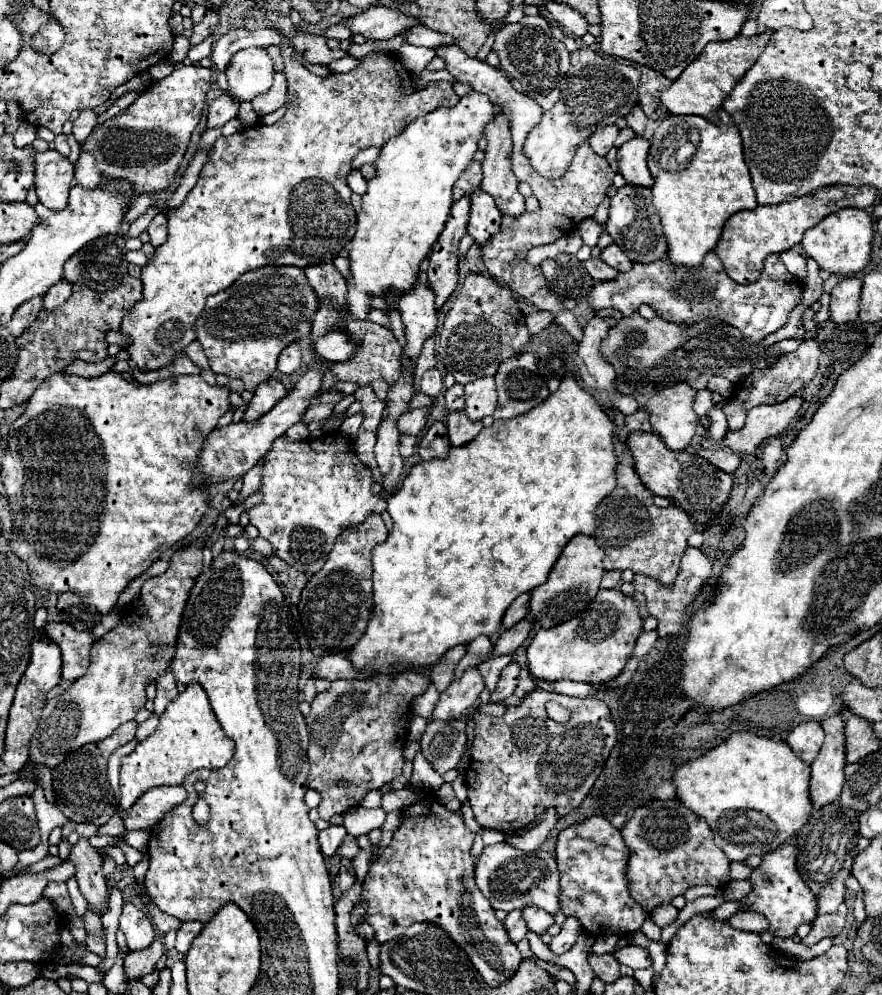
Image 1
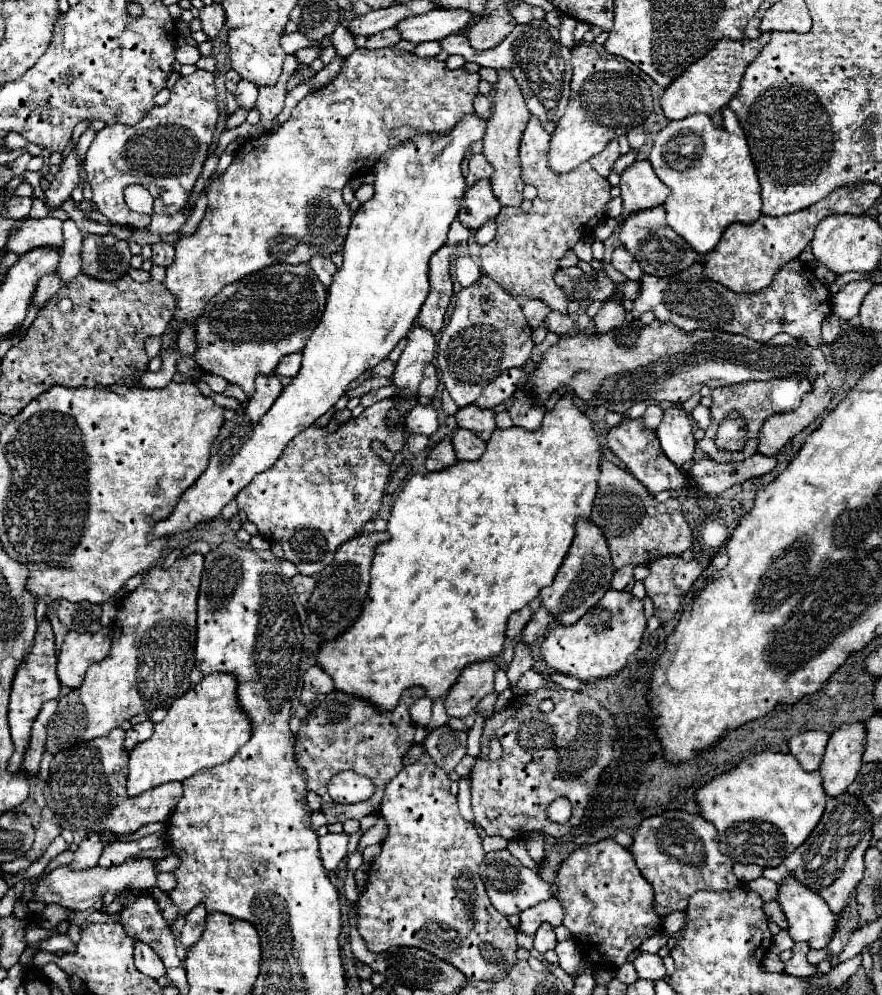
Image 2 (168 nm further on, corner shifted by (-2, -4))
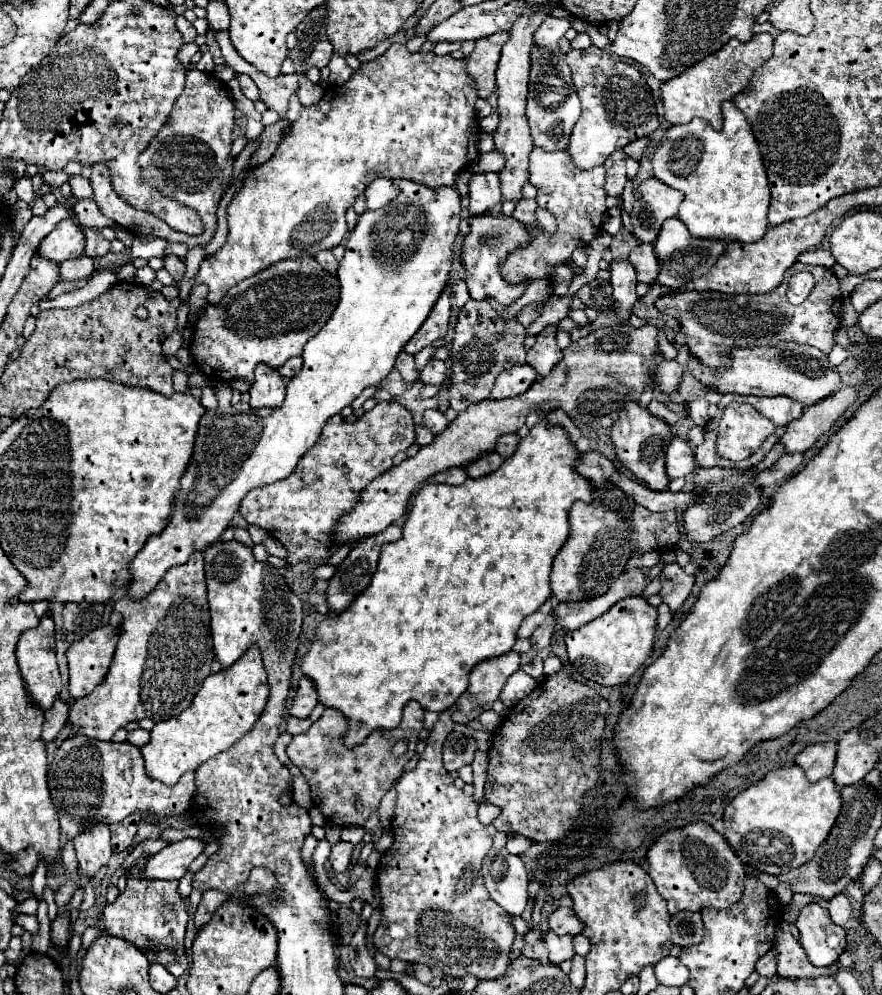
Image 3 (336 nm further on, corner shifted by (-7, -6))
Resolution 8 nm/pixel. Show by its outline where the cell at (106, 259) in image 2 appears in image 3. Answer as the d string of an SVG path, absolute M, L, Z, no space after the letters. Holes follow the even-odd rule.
M89 229L85 233L85 239L87 239L87 249L85 249L85 255L89 257L103 257L109 253L109 247L111 243L97 231L97 229Z

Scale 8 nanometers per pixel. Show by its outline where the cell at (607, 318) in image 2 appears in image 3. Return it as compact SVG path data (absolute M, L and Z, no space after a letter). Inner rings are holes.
M617 259L617 261L611 261L609 273L611 273L611 287L613 287L617 317L625 317L631 311L633 303L637 301L635 269L627 259Z

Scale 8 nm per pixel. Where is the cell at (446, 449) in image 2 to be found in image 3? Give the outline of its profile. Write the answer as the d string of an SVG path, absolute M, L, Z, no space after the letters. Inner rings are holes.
M455 467L455 469L449 469L445 473L435 475L437 483L447 483L447 485L461 485L465 479L467 479L467 473L463 467Z

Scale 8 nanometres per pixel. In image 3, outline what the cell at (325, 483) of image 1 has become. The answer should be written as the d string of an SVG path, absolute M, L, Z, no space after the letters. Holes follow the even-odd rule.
M397 401L377 403L371 411L363 413L355 421L347 421L343 415L335 415L327 421L323 435L315 449L307 453L307 457L301 459L295 473L283 481L277 481L267 487L251 489L247 497L241 501L239 513L247 519L247 523L257 525L265 529L271 537L281 541L281 545L287 549L287 563L295 565L299 561L313 561L317 565L325 563L331 549L331 531L335 523L341 519L341 515L349 513L353 505L359 501L359 493L365 485L369 485L375 477L379 477L383 471L393 467L393 458L399 451L407 451L415 443L415 423L411 413Z

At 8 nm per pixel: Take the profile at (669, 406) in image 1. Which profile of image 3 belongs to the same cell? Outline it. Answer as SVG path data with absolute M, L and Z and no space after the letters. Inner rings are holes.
M673 437L669 443L667 455L665 455L665 469L669 479L687 477L695 471L695 459L693 459L693 447L687 443L687 439Z

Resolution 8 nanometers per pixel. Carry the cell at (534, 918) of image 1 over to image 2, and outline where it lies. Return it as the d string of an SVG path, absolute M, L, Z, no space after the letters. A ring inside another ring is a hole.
M544 923L540 927L540 931L534 935L534 949L538 949L540 953L546 953L548 949L554 949L556 947L556 937L554 937L554 927L548 923Z

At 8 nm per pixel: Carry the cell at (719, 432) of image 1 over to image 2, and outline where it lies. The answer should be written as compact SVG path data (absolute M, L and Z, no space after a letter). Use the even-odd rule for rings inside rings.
M698 405L698 407L692 411L692 417L694 417L694 421L696 421L696 425L698 425L700 429L710 427L710 409L708 409L708 407Z

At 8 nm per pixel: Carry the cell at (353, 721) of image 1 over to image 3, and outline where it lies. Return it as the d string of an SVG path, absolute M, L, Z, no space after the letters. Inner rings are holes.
M409 701L403 711L403 721L399 729L395 731L375 731L371 733L363 745L355 749L347 749L341 743L341 735L347 729L347 719L335 711L325 709L319 721L315 721L307 733L295 735L291 743L287 745L287 755L293 761L293 765L299 767L303 777L309 783L311 799L315 807L335 825L339 827L351 827L351 825L363 825L367 817L377 809L383 795L393 787L397 777L403 773L405 763L413 757L415 745L419 741L421 729L423 729L423 707L415 701ZM397 741L407 741L407 751L397 757L393 755L393 745ZM359 795L363 799L363 811L357 811L353 807L353 799Z

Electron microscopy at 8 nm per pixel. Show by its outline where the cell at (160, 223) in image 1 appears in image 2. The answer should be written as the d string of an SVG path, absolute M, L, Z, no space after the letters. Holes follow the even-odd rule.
M166 241L154 243L152 251L154 251L152 261L158 263L158 265L162 265L162 267L168 267L172 263L172 259L174 259L174 245L172 243L166 243Z

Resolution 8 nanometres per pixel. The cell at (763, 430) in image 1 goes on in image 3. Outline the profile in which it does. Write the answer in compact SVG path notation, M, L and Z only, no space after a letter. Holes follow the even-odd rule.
M841 387L837 393L819 401L817 405L805 407L803 415L787 425L787 431L781 439L787 453L805 453L815 447L815 443L831 431L835 421L857 401L857 389Z

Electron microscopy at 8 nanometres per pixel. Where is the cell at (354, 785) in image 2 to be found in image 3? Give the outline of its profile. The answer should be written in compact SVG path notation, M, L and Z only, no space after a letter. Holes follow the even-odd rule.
M451 709L439 713L433 725L427 747L421 753L417 767L395 781L397 805L391 821L393 845L381 857L377 885L381 889L383 911L381 925L373 935L373 945L379 947L389 959L403 959L409 963L423 963L429 967L439 967L445 975L465 977L467 973L479 979L501 977L509 967L509 951L515 939L515 929L511 917L499 907L487 893L481 861L493 845L491 835L477 819L477 801L453 785L449 771L441 763L441 747L453 729Z

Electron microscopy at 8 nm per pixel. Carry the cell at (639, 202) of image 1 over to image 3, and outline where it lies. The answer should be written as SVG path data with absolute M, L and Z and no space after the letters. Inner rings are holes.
M667 219L663 223L663 229L661 229L657 241L655 241L655 251L657 251L659 267L661 267L657 281L661 285L671 287L671 289L679 289L683 283L705 275L715 265L715 261L721 257L725 245L727 245L725 241L693 239L691 233L687 231L687 227L683 225L683 221L679 221L679 219Z

